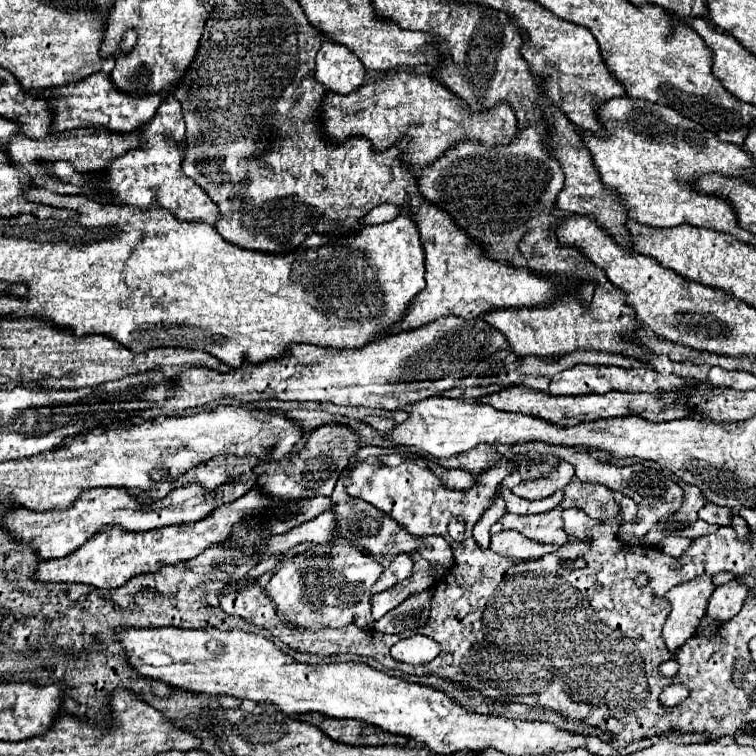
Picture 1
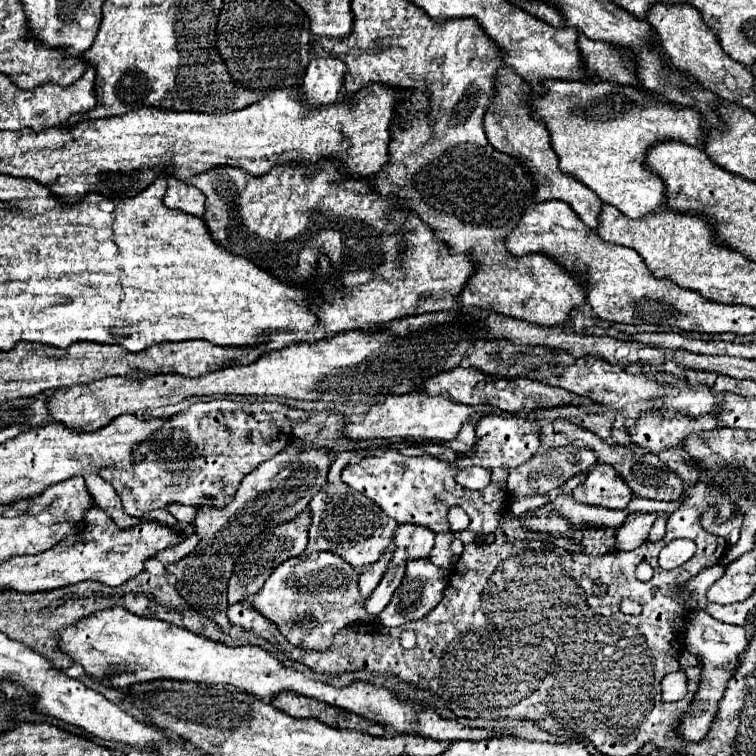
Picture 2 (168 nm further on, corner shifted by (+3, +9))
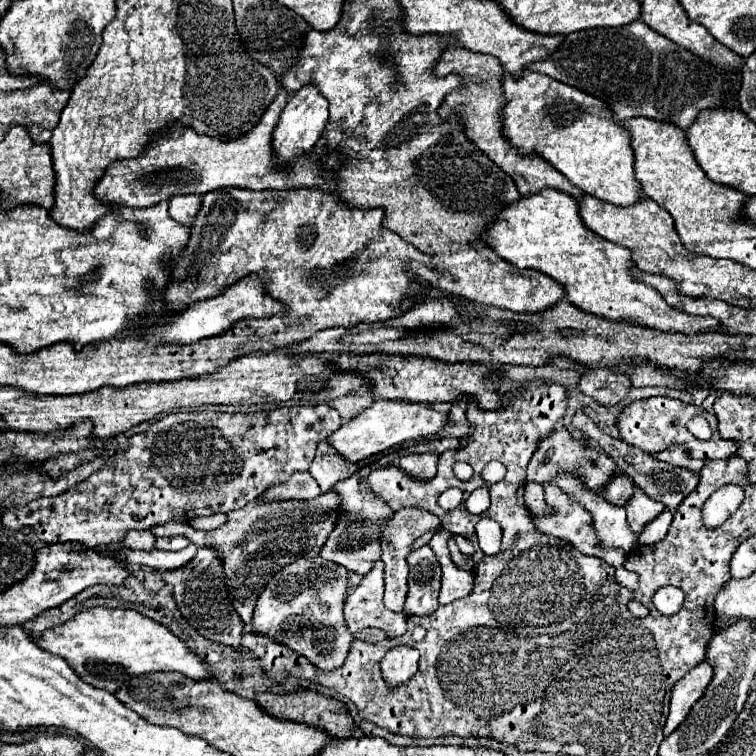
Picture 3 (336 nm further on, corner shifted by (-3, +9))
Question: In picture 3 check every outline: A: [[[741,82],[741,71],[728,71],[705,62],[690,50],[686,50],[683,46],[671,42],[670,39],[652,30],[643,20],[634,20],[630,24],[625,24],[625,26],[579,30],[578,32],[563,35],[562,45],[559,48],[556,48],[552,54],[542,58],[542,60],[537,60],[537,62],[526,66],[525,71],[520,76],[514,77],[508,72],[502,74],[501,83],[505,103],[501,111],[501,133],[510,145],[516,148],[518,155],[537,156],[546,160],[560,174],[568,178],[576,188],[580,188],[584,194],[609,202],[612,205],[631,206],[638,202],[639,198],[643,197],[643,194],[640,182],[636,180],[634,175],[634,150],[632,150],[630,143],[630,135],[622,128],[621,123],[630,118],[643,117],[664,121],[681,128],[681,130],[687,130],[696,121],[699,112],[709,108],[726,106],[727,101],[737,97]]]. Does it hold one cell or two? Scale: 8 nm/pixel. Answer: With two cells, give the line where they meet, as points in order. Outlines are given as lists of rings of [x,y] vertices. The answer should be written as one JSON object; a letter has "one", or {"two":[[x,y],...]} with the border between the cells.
{"A":{"two":[[525,71],[545,73],[560,82],[598,97],[620,123]]}}

